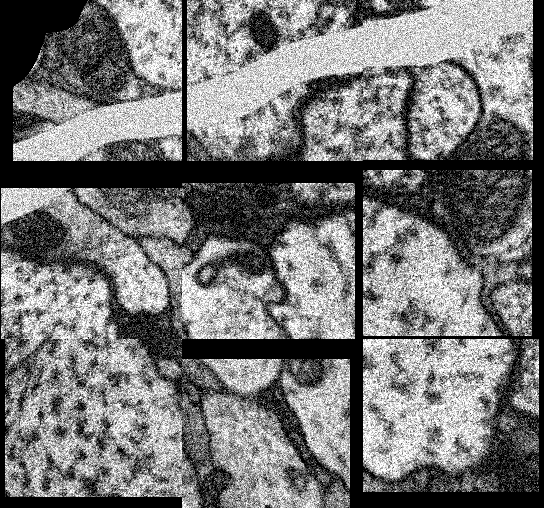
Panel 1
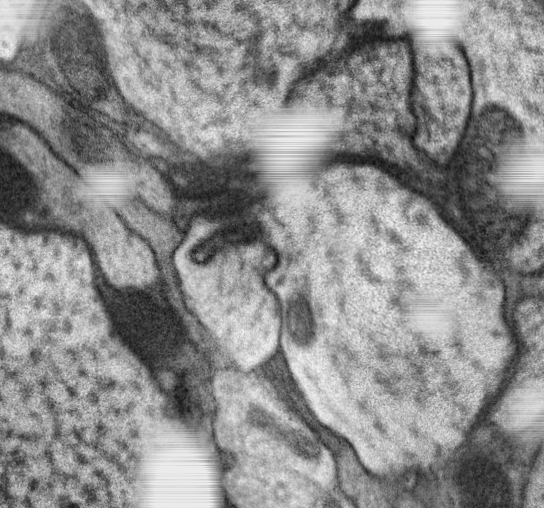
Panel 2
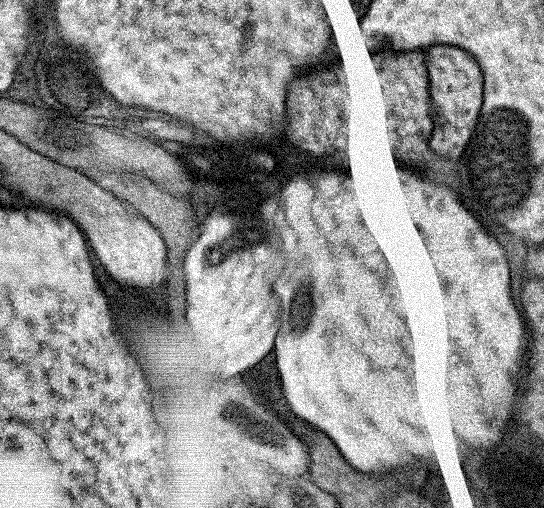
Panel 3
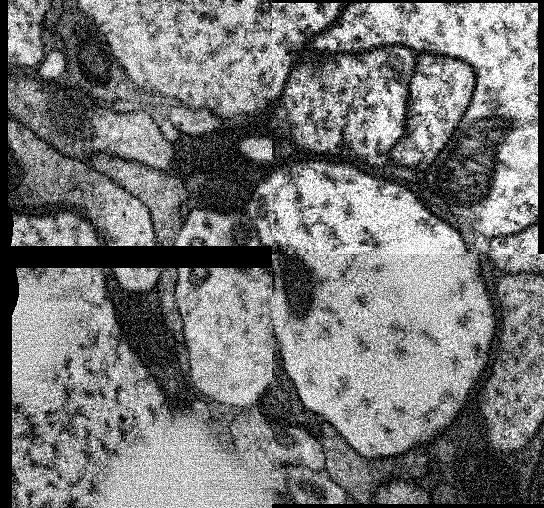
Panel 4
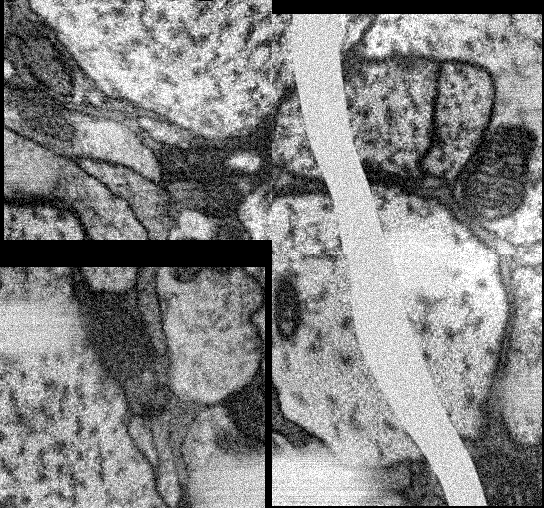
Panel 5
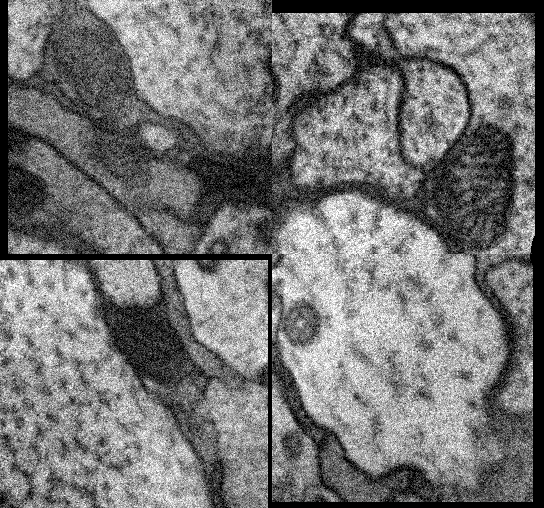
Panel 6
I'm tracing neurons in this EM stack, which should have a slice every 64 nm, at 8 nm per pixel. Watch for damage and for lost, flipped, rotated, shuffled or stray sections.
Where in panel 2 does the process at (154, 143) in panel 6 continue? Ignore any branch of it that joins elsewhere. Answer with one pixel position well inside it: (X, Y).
(143, 142)

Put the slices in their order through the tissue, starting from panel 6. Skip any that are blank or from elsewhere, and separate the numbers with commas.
6, 1, 2, 3, 5, 4

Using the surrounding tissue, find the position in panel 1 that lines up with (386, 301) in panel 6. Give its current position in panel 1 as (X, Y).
(392, 328)

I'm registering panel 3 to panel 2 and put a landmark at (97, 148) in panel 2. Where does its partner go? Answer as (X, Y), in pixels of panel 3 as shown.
(86, 142)

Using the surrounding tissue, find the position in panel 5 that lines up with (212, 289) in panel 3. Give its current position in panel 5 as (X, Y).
(190, 303)

